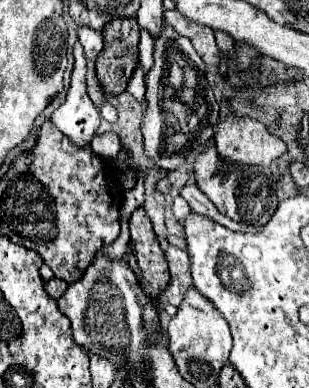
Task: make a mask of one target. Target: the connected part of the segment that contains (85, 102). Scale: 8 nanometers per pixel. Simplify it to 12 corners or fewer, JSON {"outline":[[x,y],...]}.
{"outline":[[79,42],[67,98],[53,124],[77,146],[91,142],[99,110],[87,96],[87,60]]}

